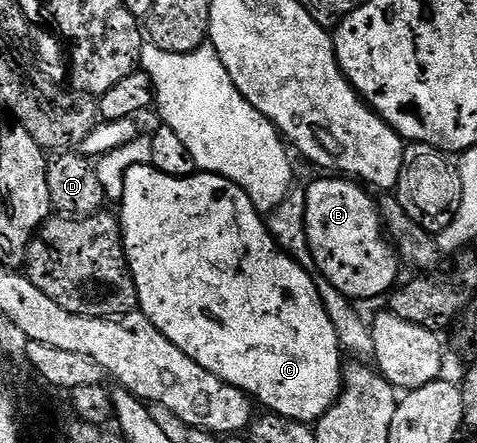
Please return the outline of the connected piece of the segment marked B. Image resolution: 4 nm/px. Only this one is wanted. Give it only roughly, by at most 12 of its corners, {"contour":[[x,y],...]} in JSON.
{"contour":[[352,178],[316,180],[306,238],[349,300],[387,297],[402,261],[377,201]]}

